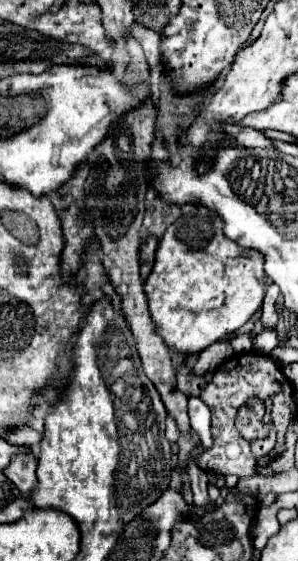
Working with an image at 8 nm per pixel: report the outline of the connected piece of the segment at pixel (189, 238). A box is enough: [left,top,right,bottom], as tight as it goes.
[144,206,266,352]

